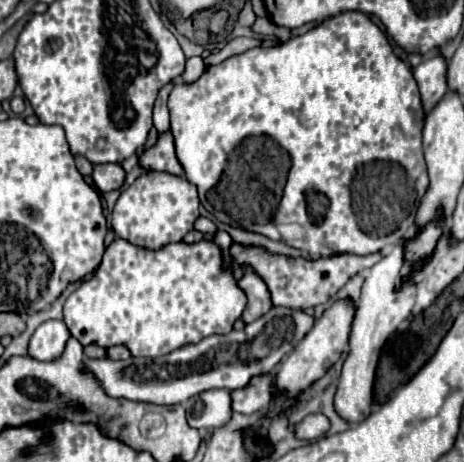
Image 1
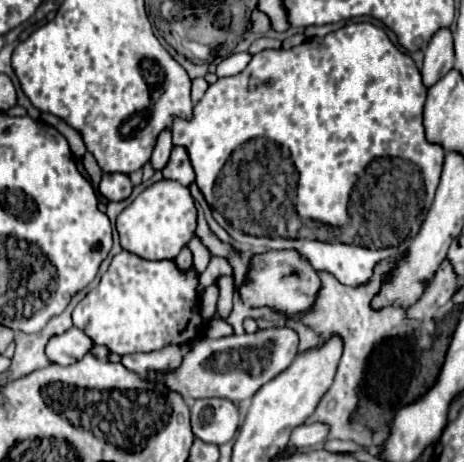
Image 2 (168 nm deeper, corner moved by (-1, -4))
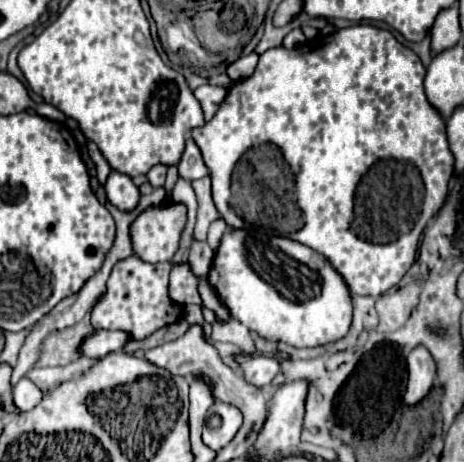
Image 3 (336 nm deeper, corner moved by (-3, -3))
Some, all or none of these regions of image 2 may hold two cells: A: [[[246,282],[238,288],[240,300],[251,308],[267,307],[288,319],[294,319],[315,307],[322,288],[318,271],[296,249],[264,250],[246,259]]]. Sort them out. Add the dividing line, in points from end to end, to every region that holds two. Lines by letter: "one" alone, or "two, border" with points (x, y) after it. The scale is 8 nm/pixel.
A: one

